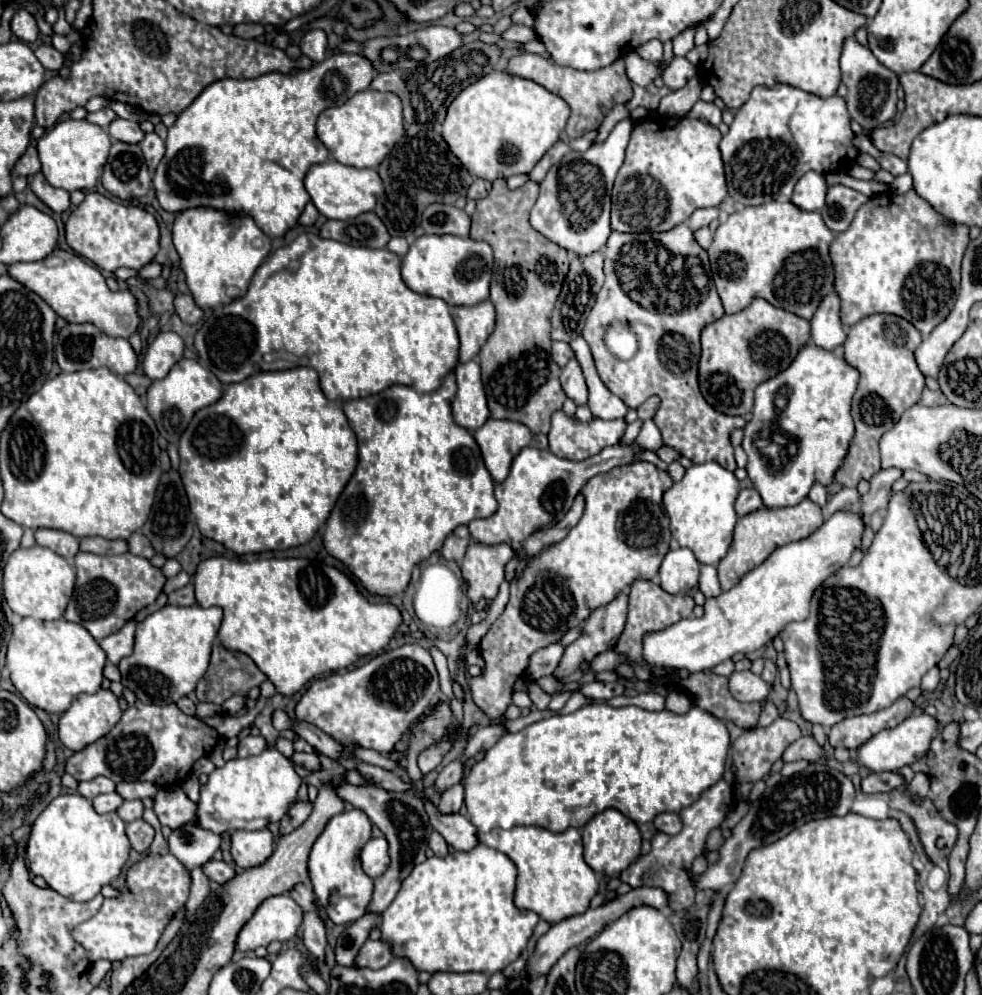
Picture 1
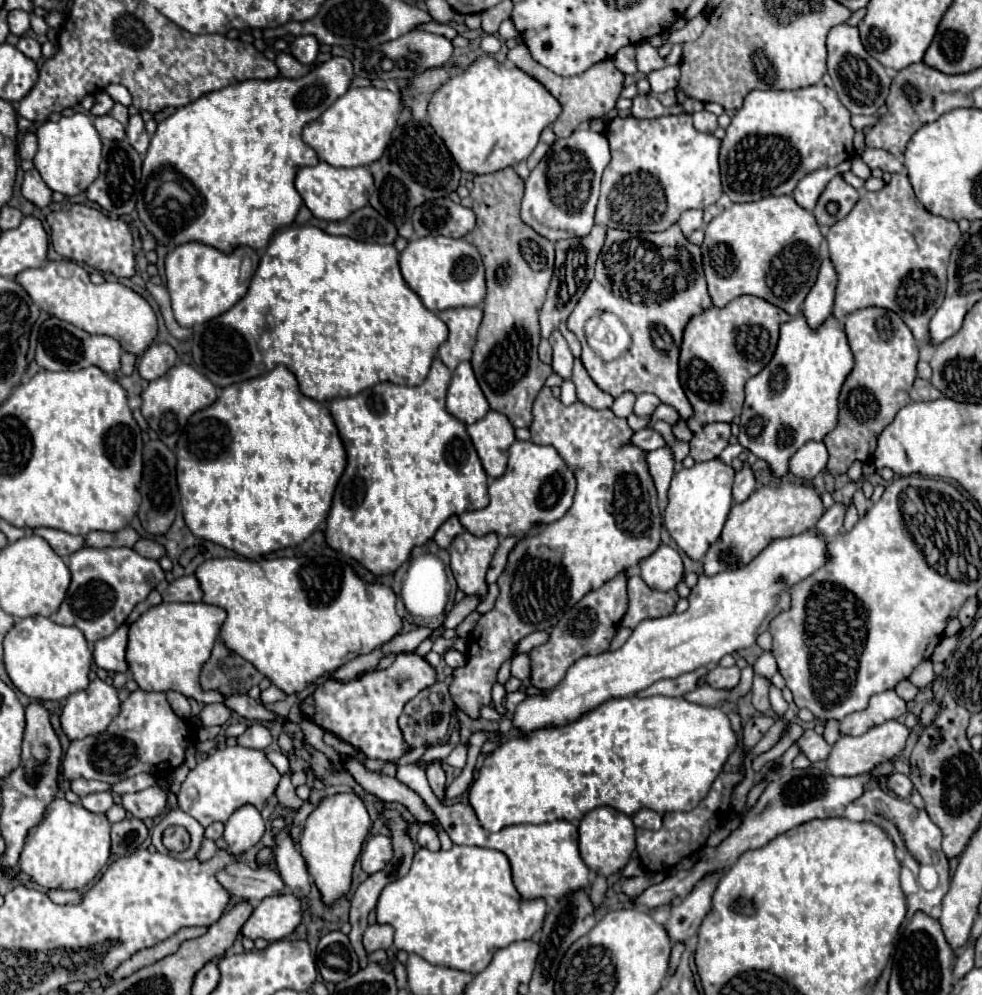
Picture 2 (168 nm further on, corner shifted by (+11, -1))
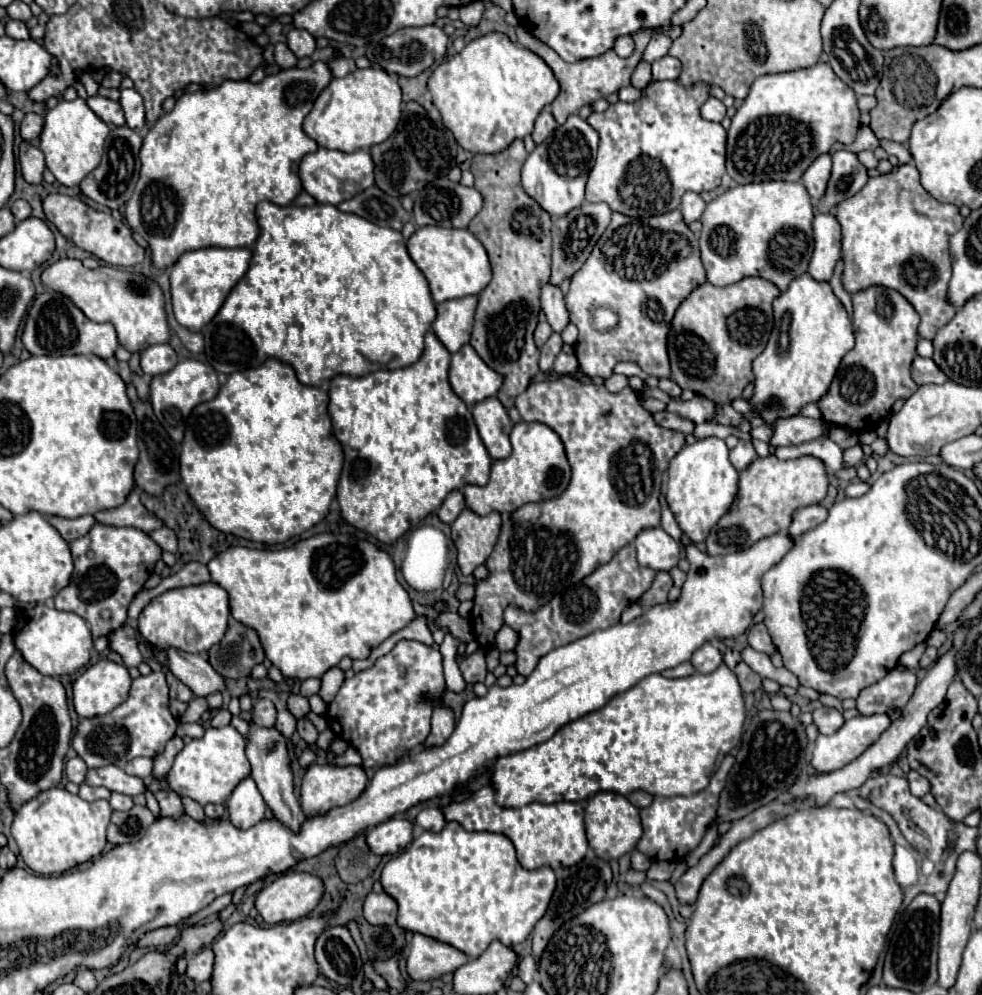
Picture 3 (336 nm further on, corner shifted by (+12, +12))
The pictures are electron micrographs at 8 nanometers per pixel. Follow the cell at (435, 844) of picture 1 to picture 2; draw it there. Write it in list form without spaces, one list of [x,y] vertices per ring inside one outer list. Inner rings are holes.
[[[422,824],[420,832],[418,832],[418,844],[428,848],[428,850],[438,850],[440,848],[440,840],[436,830],[430,824]]]

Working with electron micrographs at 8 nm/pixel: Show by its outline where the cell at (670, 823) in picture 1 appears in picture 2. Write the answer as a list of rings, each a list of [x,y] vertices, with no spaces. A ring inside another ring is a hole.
[[[640,810],[632,816],[632,822],[638,826],[638,828],[648,828],[648,830],[658,830],[662,826],[662,816],[654,810]]]

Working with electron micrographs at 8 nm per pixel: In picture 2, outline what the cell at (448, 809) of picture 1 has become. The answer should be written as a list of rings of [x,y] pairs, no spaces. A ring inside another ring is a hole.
[[[432,760],[432,764],[426,768],[426,776],[428,776],[432,792],[442,800],[444,788],[446,788],[446,776],[444,776],[444,770],[442,770],[442,760]]]

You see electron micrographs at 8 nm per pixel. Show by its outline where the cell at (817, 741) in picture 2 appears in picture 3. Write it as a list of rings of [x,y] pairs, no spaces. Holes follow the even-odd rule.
[[[821,707],[821,709],[815,709],[813,711],[813,723],[815,727],[819,729],[821,735],[831,735],[835,733],[841,725],[843,725],[843,715],[835,709],[829,709],[829,707]]]

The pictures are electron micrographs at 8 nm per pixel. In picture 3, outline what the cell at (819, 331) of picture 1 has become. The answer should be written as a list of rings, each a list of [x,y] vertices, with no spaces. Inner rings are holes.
[[[817,213],[813,233],[815,251],[809,263],[809,275],[815,281],[831,281],[833,269],[841,259],[841,227],[831,213]]]

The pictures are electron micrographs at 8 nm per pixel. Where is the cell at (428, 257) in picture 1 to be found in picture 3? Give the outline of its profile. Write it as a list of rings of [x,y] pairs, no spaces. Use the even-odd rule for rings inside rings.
[[[437,225],[419,227],[409,237],[407,251],[413,263],[425,275],[435,303],[457,299],[457,297],[467,297],[467,295],[479,295],[491,281],[491,267],[489,267],[487,251],[479,243],[479,239],[467,229],[445,229]]]

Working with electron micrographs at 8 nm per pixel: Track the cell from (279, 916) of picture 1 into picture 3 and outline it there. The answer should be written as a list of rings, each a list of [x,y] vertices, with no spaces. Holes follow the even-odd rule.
[[[285,873],[257,893],[255,909],[265,923],[275,925],[309,915],[323,895],[321,879],[309,873]]]

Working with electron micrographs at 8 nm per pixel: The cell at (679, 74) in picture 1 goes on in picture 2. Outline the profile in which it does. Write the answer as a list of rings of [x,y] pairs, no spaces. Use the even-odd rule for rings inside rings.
[[[664,66],[662,70],[656,70],[656,72],[648,74],[648,82],[650,82],[654,94],[660,94],[660,92],[676,88],[678,78],[680,78],[678,66]]]

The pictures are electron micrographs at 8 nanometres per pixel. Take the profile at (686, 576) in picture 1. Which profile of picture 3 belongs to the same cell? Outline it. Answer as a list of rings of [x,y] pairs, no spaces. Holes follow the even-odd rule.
[[[661,527],[641,531],[635,539],[635,547],[637,547],[637,561],[643,567],[651,567],[655,571],[669,571],[679,561],[677,541]]]

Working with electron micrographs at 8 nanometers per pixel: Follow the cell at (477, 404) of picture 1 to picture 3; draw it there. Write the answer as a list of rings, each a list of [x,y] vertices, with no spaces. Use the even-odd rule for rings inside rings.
[[[463,345],[451,357],[449,383],[455,395],[461,397],[467,407],[473,407],[475,403],[493,397],[499,391],[503,379],[481,361],[471,345]]]

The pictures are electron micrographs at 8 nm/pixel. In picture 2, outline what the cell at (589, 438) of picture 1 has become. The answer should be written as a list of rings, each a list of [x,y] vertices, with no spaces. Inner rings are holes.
[[[544,386],[534,400],[532,406],[532,424],[530,434],[534,444],[550,444],[558,450],[558,454],[566,460],[570,470],[576,476],[578,488],[574,496],[574,504],[570,510],[556,522],[538,526],[534,532],[522,536],[508,556],[508,564],[498,578],[500,594],[490,612],[480,616],[468,640],[468,660],[466,666],[454,670],[454,680],[450,684],[450,696],[454,704],[466,712],[470,718],[480,716],[480,708],[492,704],[492,684],[496,682],[498,668],[502,662],[510,660],[514,654],[514,646],[526,634],[536,630],[550,632],[554,622],[562,618],[570,606],[574,606],[582,596],[590,590],[596,590],[622,570],[630,570],[640,564],[642,558],[648,558],[660,546],[660,530],[662,530],[662,514],[658,510],[656,488],[652,476],[648,474],[646,452],[638,446],[630,444],[634,430],[628,426],[626,418],[614,416],[610,408],[596,410],[580,400],[570,406],[564,406],[558,398],[552,396],[550,388]]]

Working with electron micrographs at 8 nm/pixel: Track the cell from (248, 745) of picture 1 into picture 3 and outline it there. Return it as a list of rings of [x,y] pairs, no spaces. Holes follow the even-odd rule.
[[[255,699],[253,711],[251,711],[253,725],[269,729],[275,725],[275,717],[277,717],[277,711],[269,699]]]

